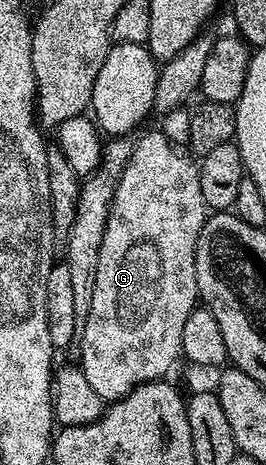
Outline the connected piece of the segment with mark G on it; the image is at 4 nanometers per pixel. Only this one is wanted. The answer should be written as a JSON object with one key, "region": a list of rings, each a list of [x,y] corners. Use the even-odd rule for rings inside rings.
{"region":[[[162,130],[147,131],[134,140],[129,161],[115,186],[105,241],[101,241],[101,257],[97,257],[93,301],[89,305],[89,317],[81,324],[81,366],[85,381],[105,401],[123,399],[143,383],[162,380],[166,376],[163,374],[175,362],[180,362],[185,320],[200,302],[195,250],[209,209],[205,197],[201,197],[198,166],[190,154],[183,154],[187,153],[170,143]]]}

